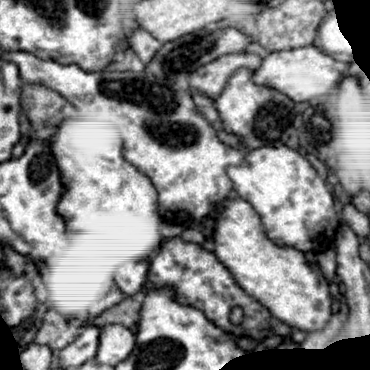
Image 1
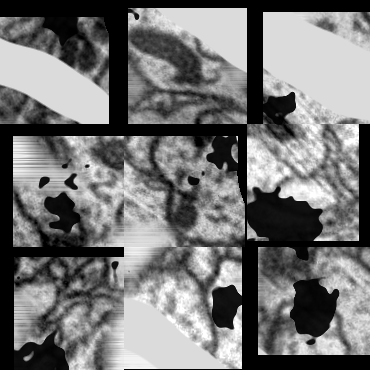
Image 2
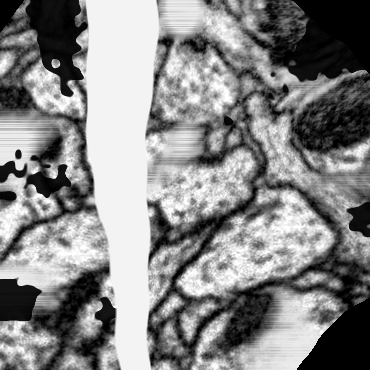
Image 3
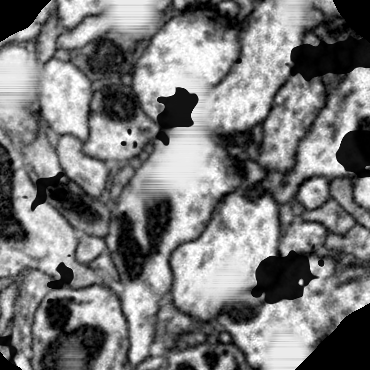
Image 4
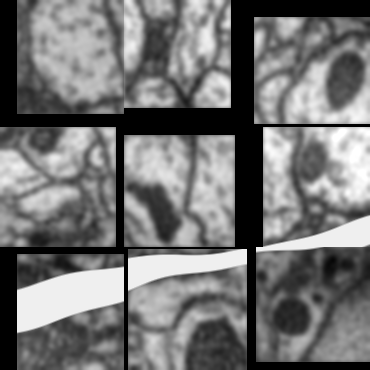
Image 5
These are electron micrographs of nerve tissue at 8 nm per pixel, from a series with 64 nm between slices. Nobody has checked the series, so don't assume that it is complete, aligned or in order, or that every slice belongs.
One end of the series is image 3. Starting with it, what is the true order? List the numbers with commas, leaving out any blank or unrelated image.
3, 5, 2, 4, 1

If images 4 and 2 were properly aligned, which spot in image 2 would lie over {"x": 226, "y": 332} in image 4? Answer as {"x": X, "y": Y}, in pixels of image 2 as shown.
{"x": 193, "y": 246}

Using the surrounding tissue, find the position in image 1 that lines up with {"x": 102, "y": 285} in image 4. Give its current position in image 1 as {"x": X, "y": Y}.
{"x": 106, "y": 53}

